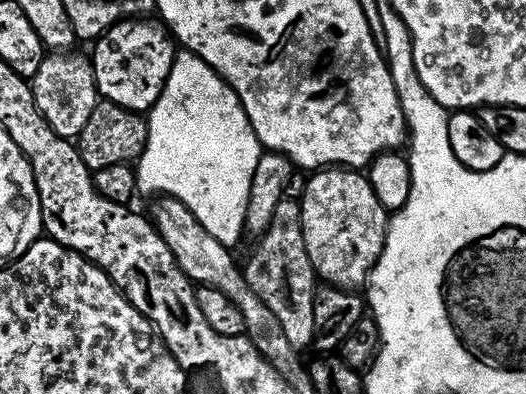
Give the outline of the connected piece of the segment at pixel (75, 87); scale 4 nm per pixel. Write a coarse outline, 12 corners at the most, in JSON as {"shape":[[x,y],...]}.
{"shape":[[79,50],[44,55],[29,83],[58,136],[78,137],[101,99]]}

